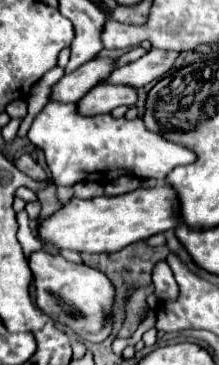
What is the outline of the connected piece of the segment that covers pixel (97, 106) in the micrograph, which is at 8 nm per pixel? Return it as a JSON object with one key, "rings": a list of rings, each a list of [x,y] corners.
{"rings":[[[99,84],[77,104],[81,114],[93,116],[93,114],[109,114],[113,108],[121,104],[133,106],[135,102],[137,102],[137,88],[125,84]]]}

